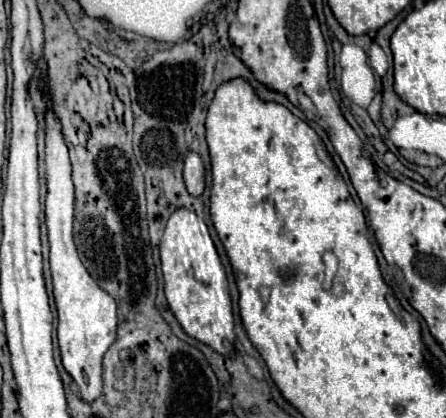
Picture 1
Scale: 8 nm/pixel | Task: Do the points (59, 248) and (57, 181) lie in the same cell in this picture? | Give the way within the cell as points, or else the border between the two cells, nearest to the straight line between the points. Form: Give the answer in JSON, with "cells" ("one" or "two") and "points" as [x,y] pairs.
{"cells":"one","points":[[58,243]]}

